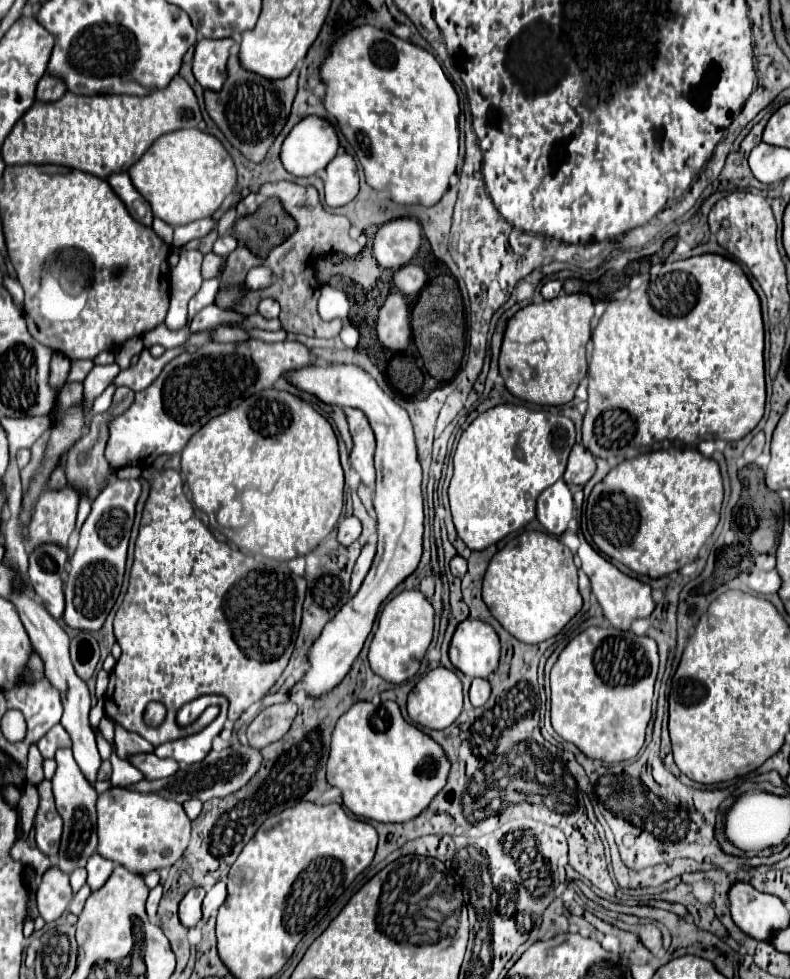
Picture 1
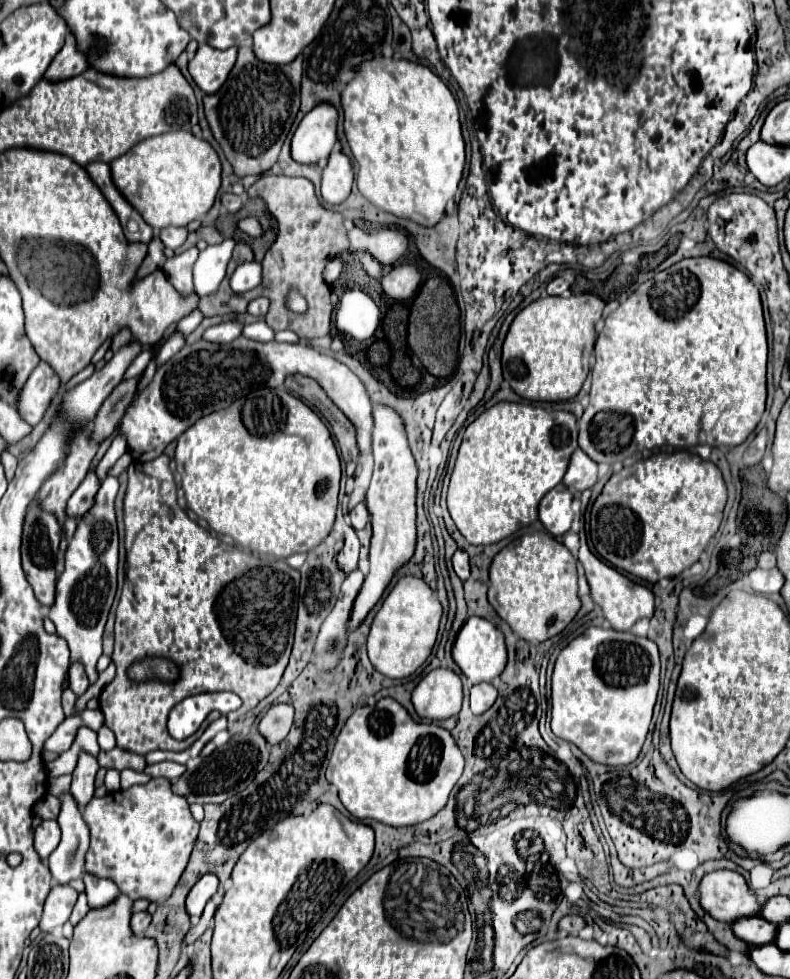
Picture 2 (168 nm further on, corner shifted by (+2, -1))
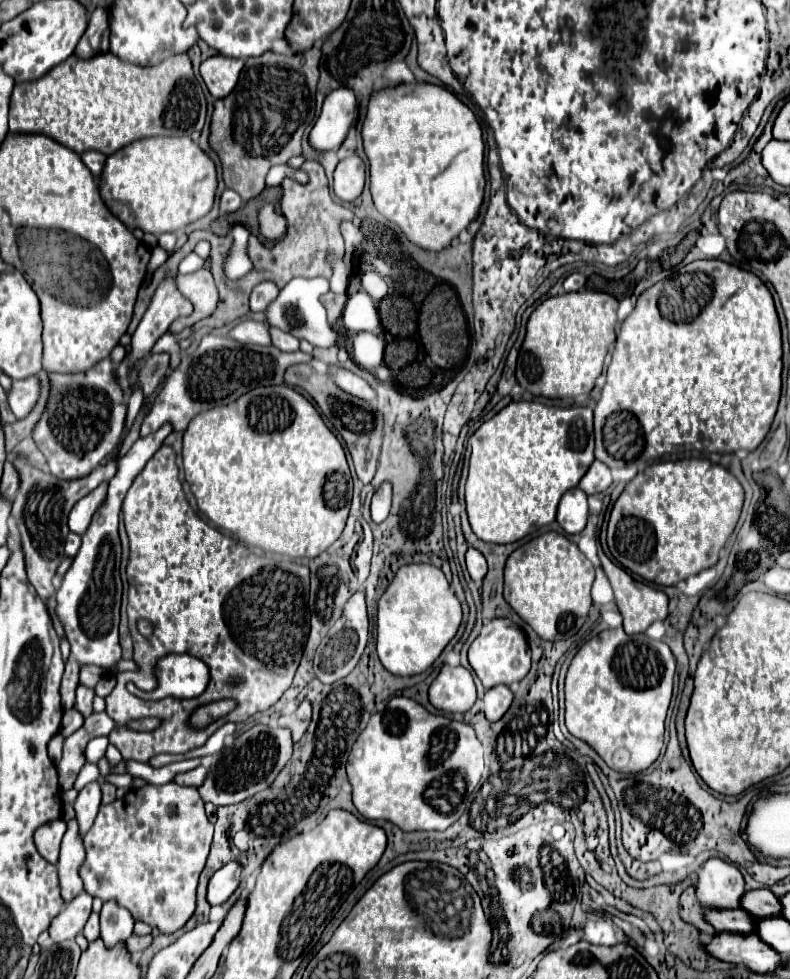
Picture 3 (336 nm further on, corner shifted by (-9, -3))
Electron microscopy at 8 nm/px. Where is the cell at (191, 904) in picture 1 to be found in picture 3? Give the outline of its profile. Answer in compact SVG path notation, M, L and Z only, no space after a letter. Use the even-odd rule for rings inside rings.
M232 861L228 865L224 865L222 869L218 869L210 883L208 883L208 901L210 905L220 905L224 903L238 887L240 883L240 873L242 873L242 867L240 863Z

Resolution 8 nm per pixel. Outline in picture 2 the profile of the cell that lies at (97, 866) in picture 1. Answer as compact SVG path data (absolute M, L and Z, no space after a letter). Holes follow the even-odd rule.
M83 873L83 881L85 881L85 893L89 899L89 907L103 907L111 903L119 893L117 885L113 885L113 881L109 879L93 877L91 873Z

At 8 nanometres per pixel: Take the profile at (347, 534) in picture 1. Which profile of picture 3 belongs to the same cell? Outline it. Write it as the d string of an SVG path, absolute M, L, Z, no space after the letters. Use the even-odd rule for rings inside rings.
M384 481L384 483L374 491L372 505L370 505L370 513L372 513L372 519L374 519L376 523L380 523L380 521L384 521L384 519L388 517L390 503L392 503L392 483L390 483L390 481Z

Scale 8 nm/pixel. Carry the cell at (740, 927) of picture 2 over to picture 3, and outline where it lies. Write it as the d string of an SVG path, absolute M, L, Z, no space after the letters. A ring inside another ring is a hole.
M706 909L706 919L712 923L716 931L728 931L728 933L752 933L754 931L754 919L742 911L742 909Z

